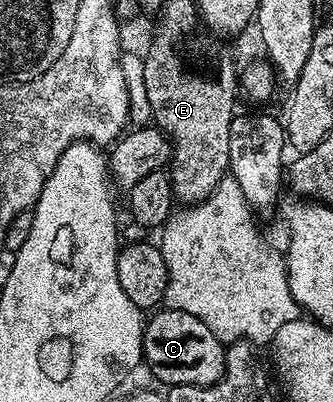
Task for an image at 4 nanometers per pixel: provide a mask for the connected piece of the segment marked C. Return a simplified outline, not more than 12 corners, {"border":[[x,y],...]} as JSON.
{"border":[[159,308],[142,330],[163,386],[211,385],[227,346],[196,315]]}

